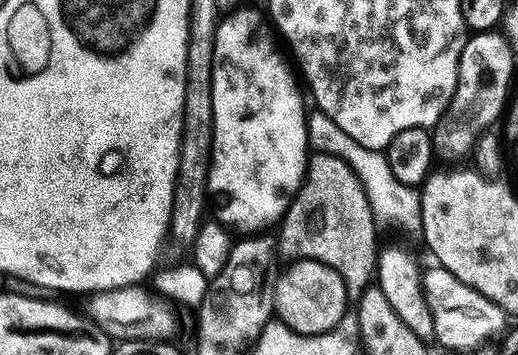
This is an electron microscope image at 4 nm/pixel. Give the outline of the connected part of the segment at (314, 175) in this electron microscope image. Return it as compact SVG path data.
M316 152L315 155L309 159L308 171L304 174L304 183L299 192L292 197L291 202L288 203L288 208L284 211L284 219L280 221L278 225L278 231L280 231L280 244L278 240L278 252L281 257L292 256L290 258L300 258L304 252L308 252L308 255L304 258L306 260L313 260L316 256L324 256L324 252L332 252L332 256L340 256L340 268L348 268L348 283L352 284L352 288L356 288L356 292L361 295L364 289L369 287L371 278L373 279L374 273L378 268L378 247L376 248L376 228L378 229L378 222L372 215L370 210L370 204L366 198L364 192L360 188L358 178L352 170L340 158L337 156L331 156L325 152Z

